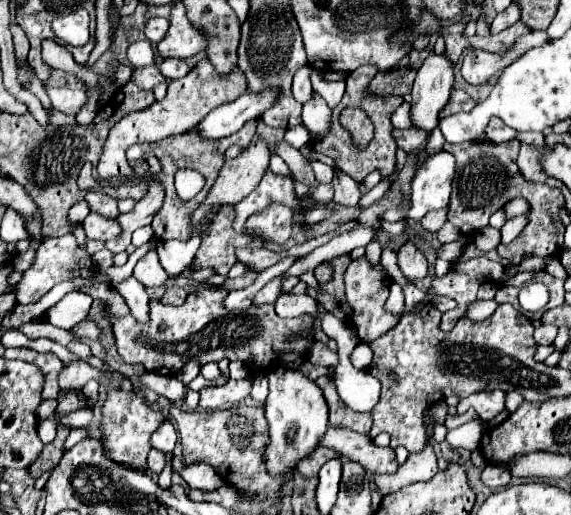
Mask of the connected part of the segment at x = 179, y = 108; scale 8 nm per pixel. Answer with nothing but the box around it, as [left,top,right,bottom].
[97,58,247,178]

